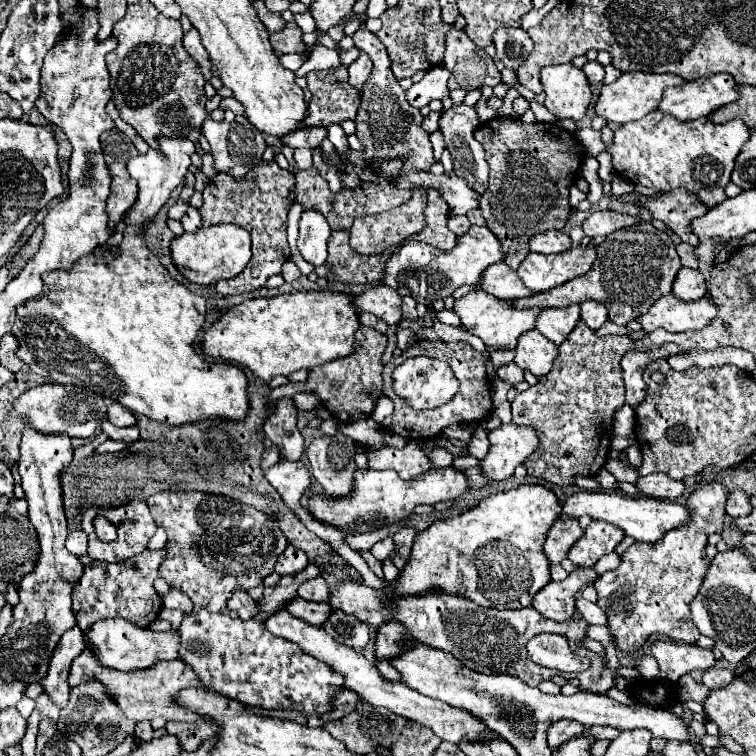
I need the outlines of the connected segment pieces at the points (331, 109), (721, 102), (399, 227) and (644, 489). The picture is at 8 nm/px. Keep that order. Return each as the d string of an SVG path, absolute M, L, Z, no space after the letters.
M346 66L308 72L306 80L308 80L308 90L312 92L312 100L308 104L308 114L306 114L306 126L330 126L334 122L356 118L360 106L360 92L348 82Z
M710 74L678 88L666 88L658 108L678 120L696 120L738 100L738 82L726 74Z
M414 190L414 196L408 204L402 204L398 208L386 210L382 214L370 214L364 218L358 218L352 224L350 232L350 246L360 254L382 254L386 248L396 246L410 238L412 234L420 232L424 226L424 208L426 208L426 194L424 190Z
M664 472L642 476L642 478L638 478L636 486L640 488L642 494L652 496L652 498L662 498L662 500L678 500L686 492L684 482L664 476Z

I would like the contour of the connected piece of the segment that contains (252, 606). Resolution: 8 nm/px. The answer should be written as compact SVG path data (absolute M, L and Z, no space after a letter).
M236 590L232 594L232 598L228 600L228 608L234 610L238 614L238 618L244 622L254 620L260 614L260 604L256 600L252 600L246 590Z

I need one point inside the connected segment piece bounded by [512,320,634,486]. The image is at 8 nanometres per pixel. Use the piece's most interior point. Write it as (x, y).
(571, 407)

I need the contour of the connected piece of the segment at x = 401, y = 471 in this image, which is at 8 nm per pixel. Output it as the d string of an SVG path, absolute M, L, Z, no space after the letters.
M410 440L404 448L384 446L382 450L372 450L368 452L368 460L370 468L392 468L398 472L398 476L402 476L402 480L416 478L434 466L428 452L424 450L424 444L414 440Z

